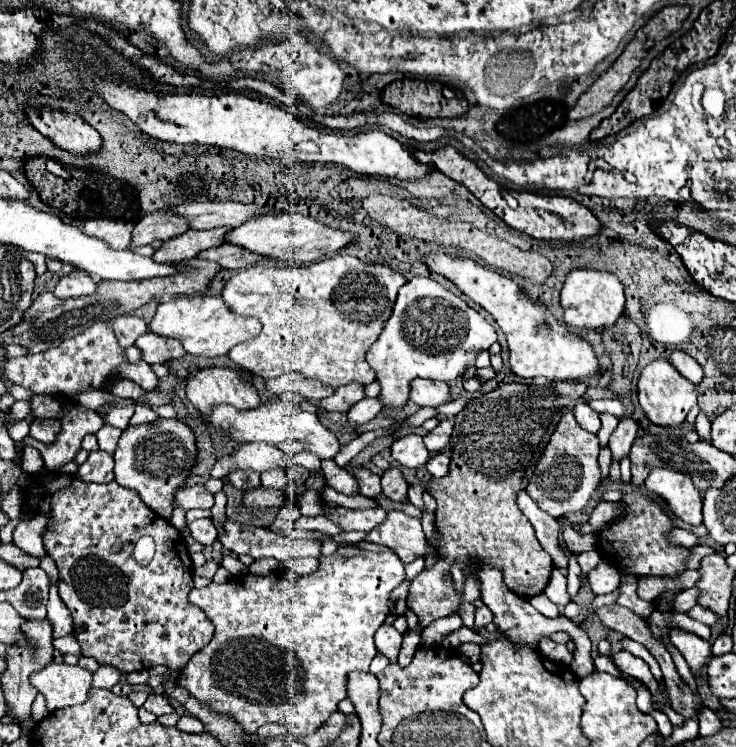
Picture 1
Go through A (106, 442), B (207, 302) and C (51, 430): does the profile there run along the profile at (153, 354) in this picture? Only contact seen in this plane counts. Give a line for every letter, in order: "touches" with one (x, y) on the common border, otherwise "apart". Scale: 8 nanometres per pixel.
A: apart
B: touches (169, 337)
C: apart

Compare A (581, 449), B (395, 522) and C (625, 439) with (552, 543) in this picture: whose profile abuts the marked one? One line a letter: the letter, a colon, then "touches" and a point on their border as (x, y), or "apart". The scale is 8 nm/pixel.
A: touches (538, 505)
B: apart
C: apart

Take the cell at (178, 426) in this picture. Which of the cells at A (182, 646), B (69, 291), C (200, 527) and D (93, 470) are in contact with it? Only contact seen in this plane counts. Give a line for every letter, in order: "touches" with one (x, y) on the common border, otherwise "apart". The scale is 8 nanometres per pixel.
A: touches (142, 500)
B: apart
C: apart
D: touches (113, 467)

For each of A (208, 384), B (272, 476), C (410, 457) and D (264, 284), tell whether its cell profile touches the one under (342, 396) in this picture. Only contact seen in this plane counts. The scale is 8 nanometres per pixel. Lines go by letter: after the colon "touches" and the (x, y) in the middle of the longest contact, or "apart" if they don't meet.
A: apart
B: apart
C: apart
D: touches (350, 383)

